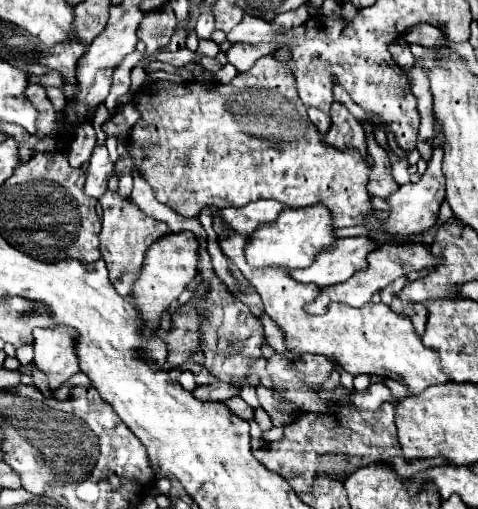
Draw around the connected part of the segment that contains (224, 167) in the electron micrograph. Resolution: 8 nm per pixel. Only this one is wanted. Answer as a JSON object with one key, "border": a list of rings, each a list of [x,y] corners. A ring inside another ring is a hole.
{"border":[[[262,56],[260,60],[256,60],[256,64],[250,68],[250,72],[238,72],[236,78],[228,84],[228,88],[222,88],[220,90],[226,90],[226,96],[222,96],[216,88],[204,88],[196,82],[188,84],[188,86],[180,86],[180,84],[174,84],[174,82],[150,82],[146,86],[140,88],[140,92],[134,96],[134,106],[140,110],[140,120],[136,122],[134,126],[134,134],[130,138],[130,156],[134,160],[134,166],[136,170],[142,174],[142,178],[148,180],[148,184],[154,188],[154,194],[160,202],[168,204],[172,210],[176,210],[178,214],[186,216],[186,218],[192,218],[192,216],[198,216],[198,212],[204,208],[204,206],[214,206],[214,208],[228,208],[228,206],[246,206],[248,202],[254,202],[258,198],[272,198],[272,200],[278,200],[290,208],[304,208],[304,206],[312,206],[312,204],[326,204],[330,210],[332,210],[332,216],[334,216],[334,226],[336,228],[342,228],[342,226],[358,226],[358,224],[364,224],[364,220],[374,212],[372,210],[372,196],[368,194],[368,170],[370,170],[370,162],[368,158],[364,158],[358,150],[354,148],[348,148],[348,150],[338,150],[326,142],[322,142],[318,138],[318,128],[310,122],[308,114],[306,114],[306,106],[300,102],[298,98],[298,90],[296,90],[296,84],[294,84],[294,78],[292,78],[292,72],[288,68],[284,68],[282,64],[278,64],[272,56]],[[136,144],[142,146],[142,152],[144,152],[144,160],[140,160],[140,166],[138,166],[138,160],[136,160]]]}

